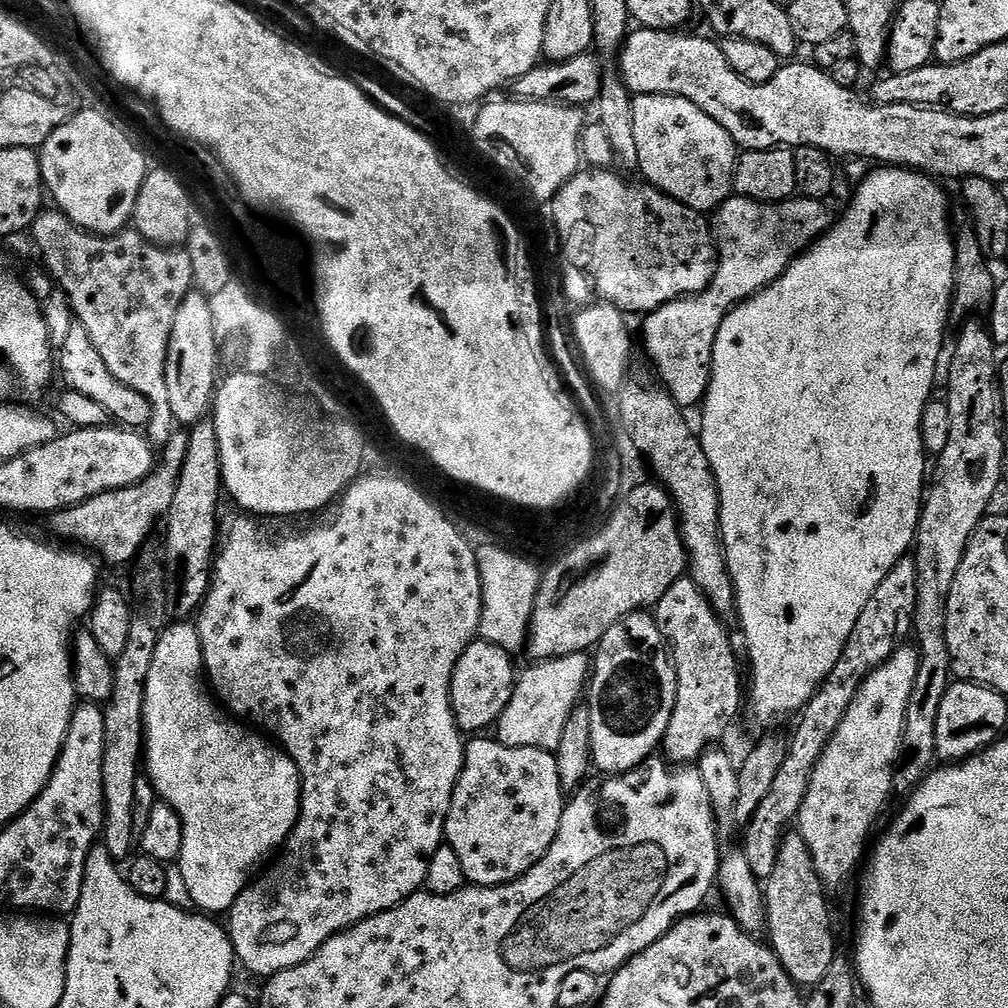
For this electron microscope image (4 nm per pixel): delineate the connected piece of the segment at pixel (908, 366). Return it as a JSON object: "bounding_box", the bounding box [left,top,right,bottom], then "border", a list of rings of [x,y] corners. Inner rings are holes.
{"bounding_box":[698,166,956,724],"border":[[[882,166],[876,171],[865,175],[859,183],[860,190],[852,200],[848,213],[837,219],[832,227],[807,248],[802,255],[792,262],[792,265],[779,276],[770,286],[763,288],[758,294],[754,294],[748,300],[743,300],[737,308],[722,322],[718,330],[718,338],[714,342],[714,358],[712,359],[712,377],[708,393],[704,396],[700,424],[698,423],[698,435],[702,446],[706,450],[706,458],[710,458],[710,466],[714,470],[716,485],[720,491],[720,537],[724,540],[724,557],[730,570],[730,578],[734,582],[736,591],[736,613],[740,628],[744,631],[744,644],[748,647],[748,664],[752,667],[752,689],[747,689],[746,704],[752,707],[752,716],[760,724],[776,724],[784,720],[788,715],[799,713],[800,709],[806,707],[810,697],[820,688],[822,681],[828,677],[830,670],[834,670],[834,662],[842,658],[842,650],[858,622],[858,614],[866,610],[866,602],[870,602],[870,594],[878,590],[878,582],[890,574],[890,570],[903,556],[909,555],[910,549],[916,542],[916,528],[920,524],[920,514],[924,507],[926,495],[926,477],[930,472],[930,460],[924,451],[924,439],[922,438],[922,414],[926,410],[928,401],[933,399],[932,387],[936,384],[936,371],[940,368],[940,355],[945,355],[944,335],[948,332],[948,315],[952,312],[954,297],[956,295],[956,241],[953,229],[950,227],[950,216],[948,220],[948,196],[939,188],[933,177],[910,168],[899,166]]]}

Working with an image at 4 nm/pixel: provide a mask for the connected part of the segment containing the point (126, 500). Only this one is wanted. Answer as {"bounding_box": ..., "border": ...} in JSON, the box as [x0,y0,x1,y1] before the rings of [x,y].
{"bounding_box":[51,431,190,564],"border":[[[176,431],[174,438],[170,438],[170,442],[166,442],[159,453],[158,465],[145,480],[139,480],[134,486],[103,492],[86,502],[51,513],[53,534],[64,540],[81,540],[89,544],[96,548],[95,555],[108,564],[130,563],[139,554],[140,547],[147,542],[148,535],[155,530],[156,523],[159,520],[161,523],[167,517],[170,502],[174,502],[174,490],[186,462],[186,450],[190,450],[188,435],[187,431]]]}

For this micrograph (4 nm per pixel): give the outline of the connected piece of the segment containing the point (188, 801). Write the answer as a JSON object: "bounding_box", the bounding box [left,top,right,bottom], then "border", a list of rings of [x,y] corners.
{"bounding_box":[142,623,300,913],"border":[[[169,623],[165,627],[163,634],[160,635],[158,650],[154,650],[154,662],[150,665],[150,678],[146,678],[144,755],[142,760],[146,765],[146,775],[151,778],[152,784],[156,787],[157,797],[163,803],[169,804],[178,814],[178,818],[182,818],[183,842],[178,867],[182,870],[182,878],[185,879],[187,892],[191,896],[192,904],[208,912],[227,913],[237,900],[238,894],[248,886],[251,876],[255,873],[253,867],[262,863],[273,852],[274,848],[279,849],[283,845],[289,834],[292,833],[292,827],[300,819],[300,771],[296,763],[288,757],[288,753],[283,748],[273,743],[267,735],[261,734],[259,731],[249,727],[247,723],[233,718],[214,699],[213,693],[206,683],[202,642],[195,623]]]}

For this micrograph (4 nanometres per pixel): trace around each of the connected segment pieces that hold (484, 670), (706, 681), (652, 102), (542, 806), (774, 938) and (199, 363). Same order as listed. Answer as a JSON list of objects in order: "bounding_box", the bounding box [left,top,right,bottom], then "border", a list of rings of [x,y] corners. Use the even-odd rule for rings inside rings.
[{"bounding_box":[450,638,518,733],"border":[[[479,638],[472,641],[462,658],[458,658],[458,666],[454,666],[450,694],[452,713],[461,733],[483,733],[480,732],[483,728],[491,729],[500,719],[502,710],[506,710],[512,692],[516,689],[518,672],[517,669],[512,669],[512,660],[513,657],[506,650]]]},{"bounding_box":[654,578,742,764],"border":[[[682,578],[662,594],[654,606],[656,624],[664,635],[664,642],[670,649],[673,664],[676,665],[676,701],[674,714],[670,714],[670,726],[666,726],[662,752],[673,764],[692,764],[709,748],[719,745],[720,739],[728,732],[728,727],[736,720],[742,708],[742,688],[740,692],[740,668],[736,665],[736,652],[732,640],[724,629],[725,621],[716,615],[704,592],[690,578]]]},{"bounding_box":[633,96,738,214],"border":[[[638,96],[633,99],[634,110],[634,143],[638,146],[638,172],[645,176],[651,187],[664,192],[670,198],[682,202],[701,214],[715,213],[716,209],[733,195],[732,179],[736,173],[738,145],[710,118],[702,114],[694,102],[677,96]]]},{"bounding_box":[444,738,566,888],"border":[[[472,738],[464,749],[464,769],[450,802],[444,834],[446,842],[462,861],[464,879],[478,888],[508,884],[526,874],[550,850],[562,822],[566,803],[564,787],[558,778],[555,755],[537,748],[511,748],[495,738]]]},{"bounding_box":[763,831,838,986],"border":[[[789,831],[780,841],[778,860],[774,862],[774,871],[763,885],[763,890],[768,915],[766,940],[780,959],[786,974],[790,974],[790,978],[798,986],[822,982],[830,962],[834,962],[838,954],[836,932],[832,929],[829,893],[820,881],[814,858],[810,854],[810,846],[806,846],[799,831]]]},{"bounding_box":[166,290,220,425],"border":[[[199,290],[189,292],[174,318],[174,330],[170,330],[170,346],[166,354],[166,390],[177,425],[199,424],[209,415],[212,399],[216,396],[216,379],[220,376],[220,347],[211,299]]]}]

